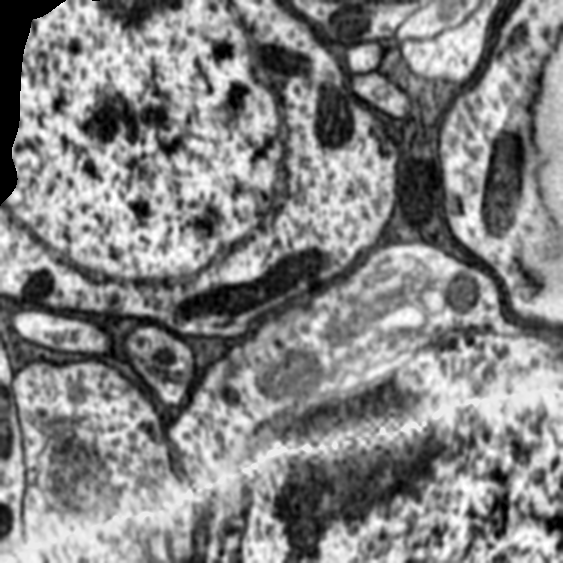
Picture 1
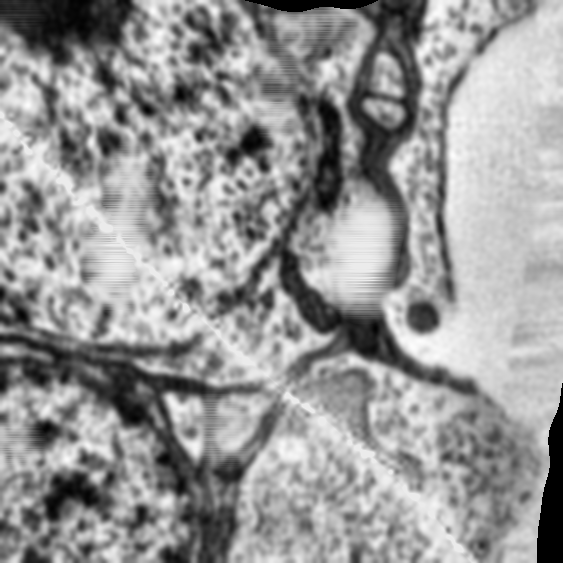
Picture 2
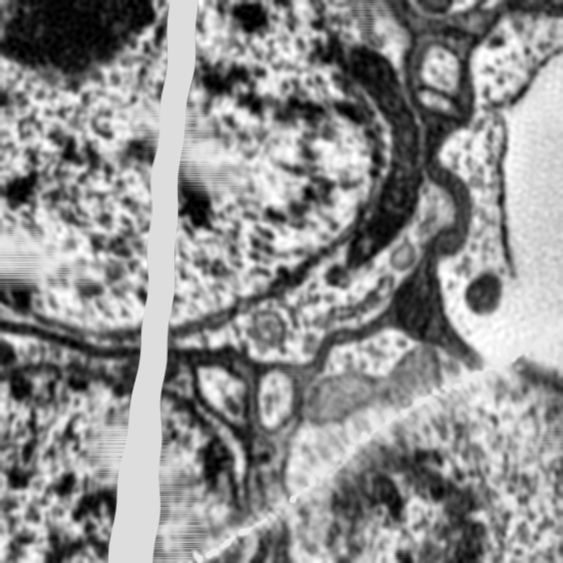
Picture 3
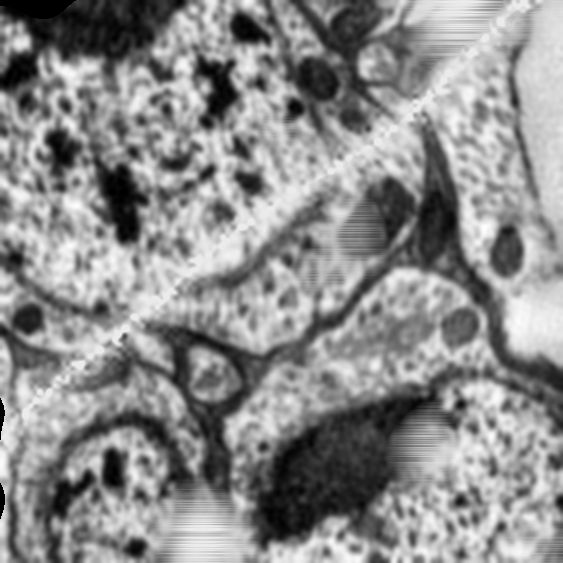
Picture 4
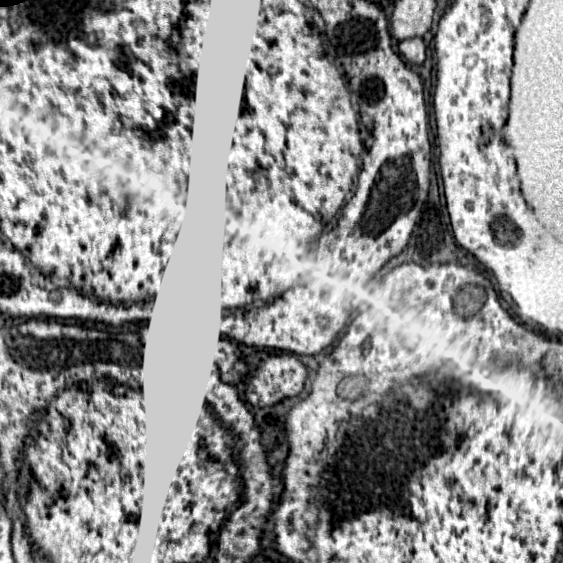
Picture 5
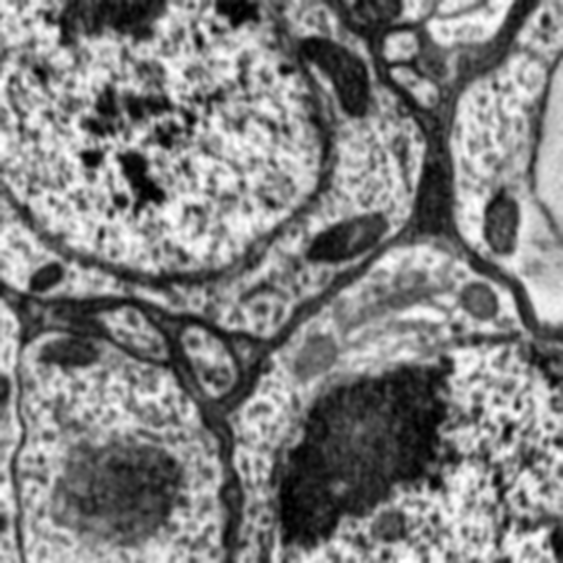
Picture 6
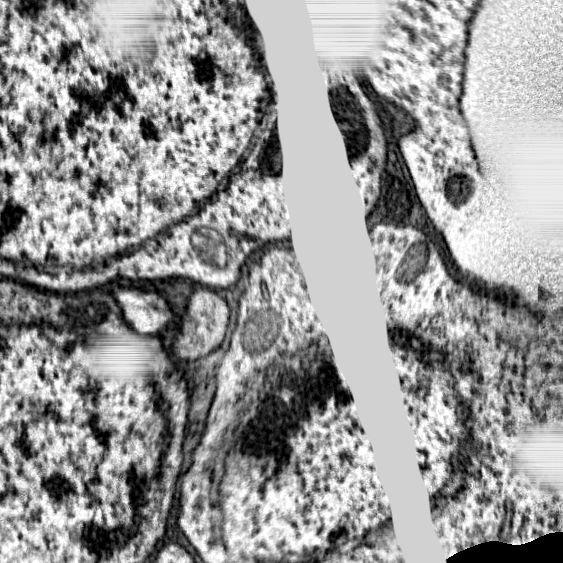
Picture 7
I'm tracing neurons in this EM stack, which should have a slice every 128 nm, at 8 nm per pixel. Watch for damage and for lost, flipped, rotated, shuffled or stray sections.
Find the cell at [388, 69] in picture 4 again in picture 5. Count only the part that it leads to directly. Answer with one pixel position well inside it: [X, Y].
[412, 17]

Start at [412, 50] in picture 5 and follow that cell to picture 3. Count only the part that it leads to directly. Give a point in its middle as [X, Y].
[436, 103]

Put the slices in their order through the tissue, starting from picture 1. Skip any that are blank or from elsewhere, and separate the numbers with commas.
1, 6, 4, 5, 7, 3, 2

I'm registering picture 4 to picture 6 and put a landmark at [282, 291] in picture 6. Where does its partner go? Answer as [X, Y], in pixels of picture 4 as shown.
[270, 299]

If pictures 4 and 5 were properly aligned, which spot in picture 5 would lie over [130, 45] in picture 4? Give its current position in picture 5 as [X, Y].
[71, 15]

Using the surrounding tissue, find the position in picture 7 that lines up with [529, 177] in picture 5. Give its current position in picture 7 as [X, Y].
[484, 136]

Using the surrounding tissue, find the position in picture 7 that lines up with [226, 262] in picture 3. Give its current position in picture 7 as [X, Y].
[172, 186]

